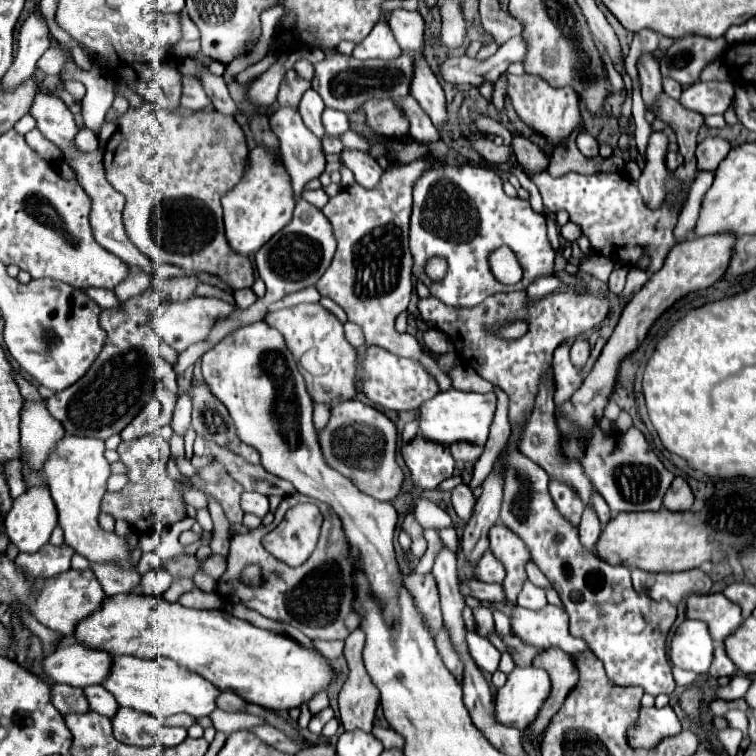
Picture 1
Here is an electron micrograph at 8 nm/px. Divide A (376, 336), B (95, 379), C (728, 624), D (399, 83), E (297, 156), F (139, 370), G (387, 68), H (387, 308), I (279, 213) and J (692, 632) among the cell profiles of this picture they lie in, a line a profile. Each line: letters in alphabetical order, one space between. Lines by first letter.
A H
B F
C
D G
E
I
J

